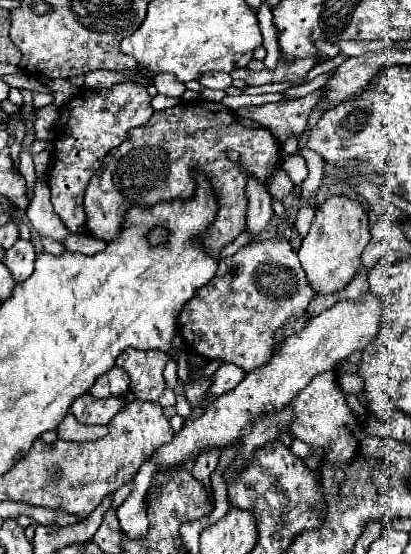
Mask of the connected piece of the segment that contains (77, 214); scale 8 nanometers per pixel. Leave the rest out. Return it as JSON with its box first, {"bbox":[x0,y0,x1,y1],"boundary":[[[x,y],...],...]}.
{"bbox":[48,82,152,232],"boundary":[[[126,82],[114,84],[110,88],[102,88],[94,92],[90,98],[76,100],[74,108],[62,110],[56,124],[56,148],[54,148],[54,168],[50,172],[48,184],[52,190],[54,212],[68,228],[68,232],[84,232],[86,230],[86,214],[82,206],[84,190],[92,178],[92,174],[100,168],[104,156],[124,142],[126,132],[134,126],[142,126],[152,116],[150,96],[142,84]]]}

